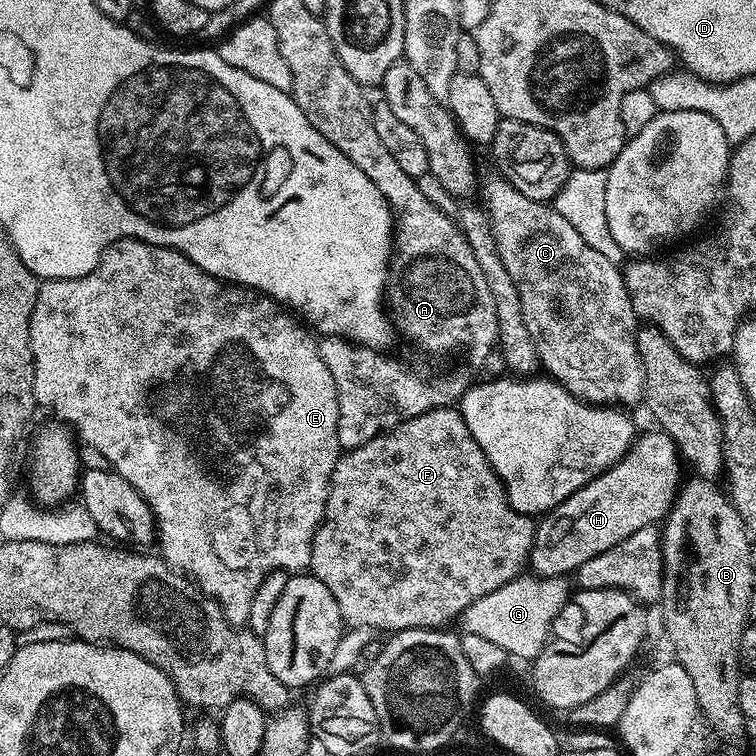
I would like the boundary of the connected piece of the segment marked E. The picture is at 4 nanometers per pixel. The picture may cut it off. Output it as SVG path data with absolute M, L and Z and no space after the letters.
M119 240L117 244L111 244L99 266L82 278L43 281L30 318L30 346L52 344L52 348L56 348L56 352L64 352L64 360L68 360L68 364L64 364L64 388L60 388L60 392L68 392L68 388L76 388L76 396L84 392L84 400L60 400L60 404L68 404L68 416L72 416L72 420L84 420L84 412L80 412L80 408L84 408L88 400L112 400L112 404L104 404L104 408L112 408L112 416L108 416L112 424L120 424L120 420L116 420L116 416L120 416L116 408L120 408L128 396L144 404L144 408L140 408L140 412L144 412L144 428L140 428L140 444L144 444L144 472L124 472L122 478L140 492L154 514L159 555L216 601L224 611L224 617L234 626L247 625L254 594L269 572L287 569L287 564L296 564L299 560L304 566L311 565L314 534L324 517L332 472L342 455L338 442L339 396L334 378L326 362L322 362L319 343L315 339L312 341L313 333L303 326L291 311L285 310L271 296L251 288L233 286L206 274L178 250L141 240Z

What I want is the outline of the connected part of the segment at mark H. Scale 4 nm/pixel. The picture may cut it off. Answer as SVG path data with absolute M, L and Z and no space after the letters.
M654 430L645 436L644 433L637 435L632 441L632 447L619 462L574 494L570 494L570 498L563 500L557 508L552 509L536 524L536 537L532 543L530 557L531 571L541 577L567 577L570 572L575 573L586 562L590 562L590 558L618 546L618 542L626 542L630 534L638 534L638 530L659 525L672 509L672 503L676 501L676 494L680 490L682 483L680 464L682 465L682 457L676 443L667 433Z

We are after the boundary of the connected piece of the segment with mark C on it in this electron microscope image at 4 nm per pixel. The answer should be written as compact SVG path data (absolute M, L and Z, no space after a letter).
M493 174L485 184L483 181L482 192L483 188L483 203L498 242L498 254L502 254L507 272L514 278L514 286L518 286L526 330L530 330L543 371L571 396L590 404L639 405L644 399L644 371L636 345L638 317L632 309L624 274L617 261L588 246L556 208L526 198L526 194L519 192L503 176Z

